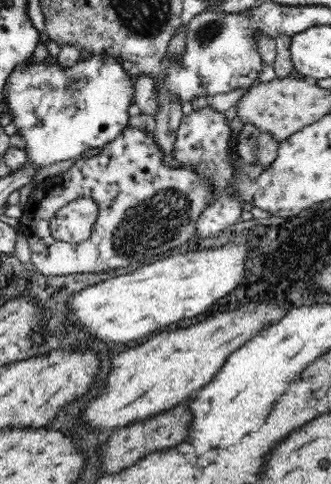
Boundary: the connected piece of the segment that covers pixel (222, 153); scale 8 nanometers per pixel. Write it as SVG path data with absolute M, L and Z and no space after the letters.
M209 107L200 111L192 111L192 114L182 118L178 138L176 138L176 152L174 157L180 160L182 166L208 177L210 183L216 189L224 189L231 180L236 166L232 164L232 154L236 153L234 140L231 138L230 124L225 114L218 114Z

